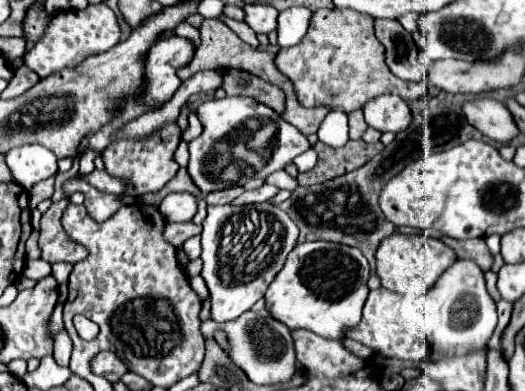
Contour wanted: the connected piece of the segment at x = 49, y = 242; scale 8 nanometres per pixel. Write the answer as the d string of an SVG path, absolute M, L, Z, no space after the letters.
M68 198L54 202L48 208L48 212L44 212L42 222L40 222L42 260L46 260L50 264L62 262L62 260L76 264L76 262L84 260L84 256L88 256L88 250L82 244L78 244L76 240L72 240L60 222L68 204L70 204Z

